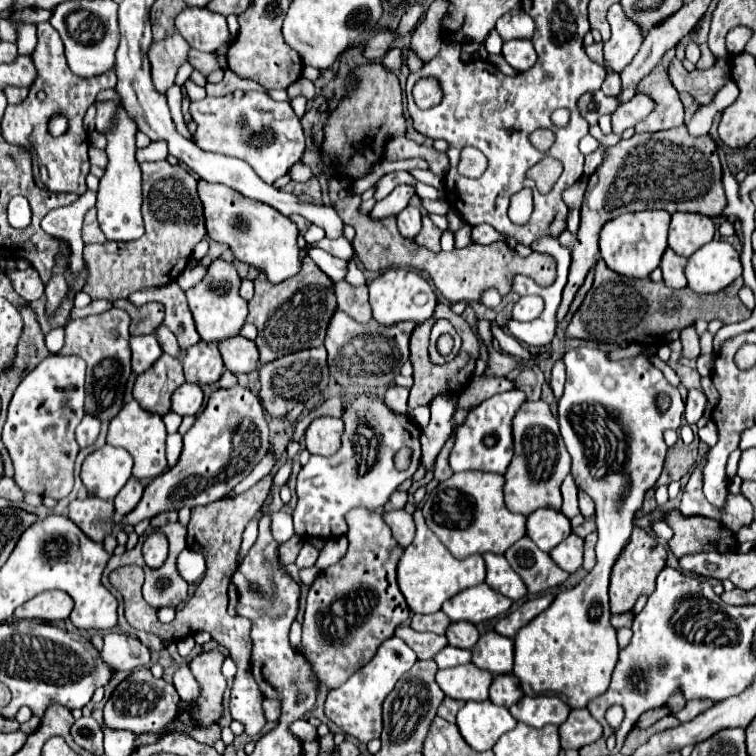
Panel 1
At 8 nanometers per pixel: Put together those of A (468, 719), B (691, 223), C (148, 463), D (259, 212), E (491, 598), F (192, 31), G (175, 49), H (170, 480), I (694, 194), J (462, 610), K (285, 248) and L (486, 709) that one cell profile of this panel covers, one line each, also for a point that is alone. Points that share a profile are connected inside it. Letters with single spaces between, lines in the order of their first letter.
A L
B
C
D K
E J
F
G
H
I

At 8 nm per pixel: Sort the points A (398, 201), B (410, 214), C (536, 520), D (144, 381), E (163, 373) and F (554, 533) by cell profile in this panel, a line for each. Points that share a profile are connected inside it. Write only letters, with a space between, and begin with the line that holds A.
A
B
C F
D E

